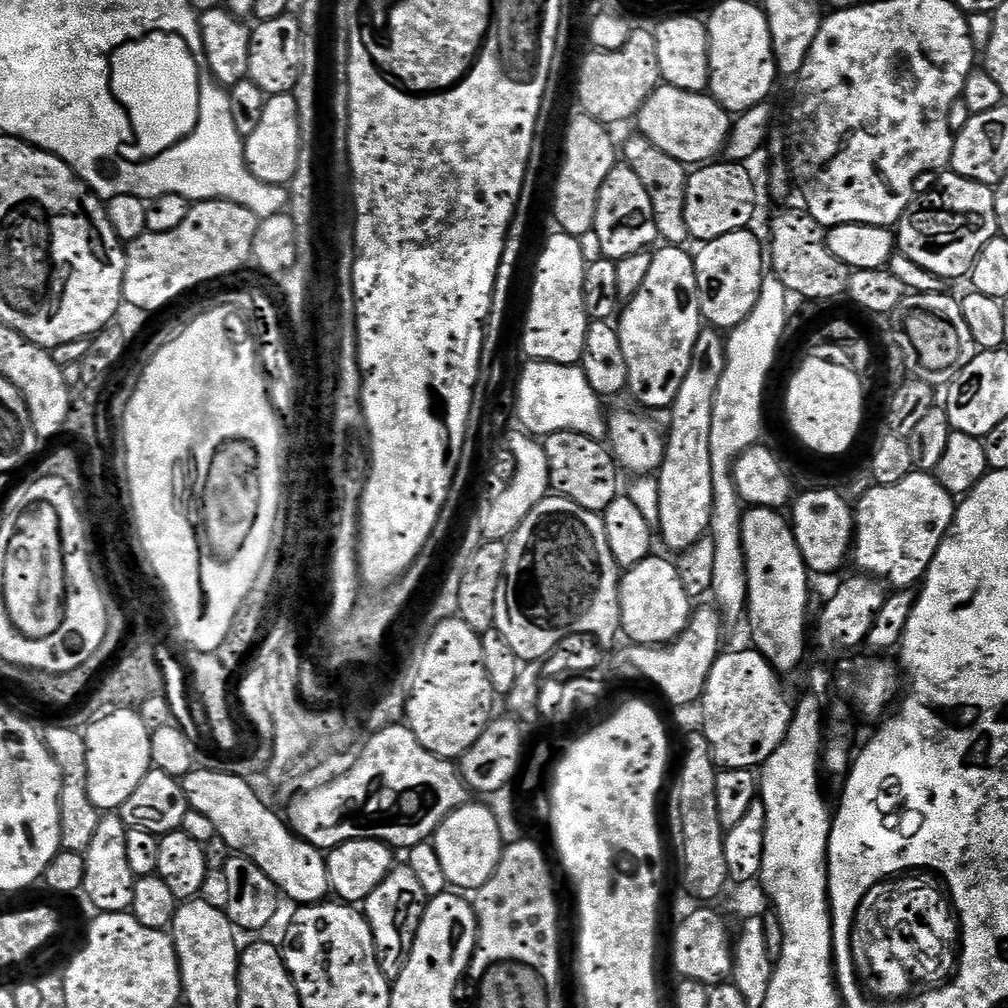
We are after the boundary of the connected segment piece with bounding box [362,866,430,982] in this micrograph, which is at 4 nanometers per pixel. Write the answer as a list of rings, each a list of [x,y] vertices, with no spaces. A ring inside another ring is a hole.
[[[396,866],[391,874],[382,878],[382,882],[378,882],[374,894],[370,894],[362,902],[363,914],[370,922],[370,930],[374,934],[378,966],[382,966],[382,974],[386,974],[390,982],[394,982],[398,974],[406,970],[406,961],[410,959],[410,950],[414,946],[414,938],[422,922],[424,905],[429,899],[414,875],[414,870],[407,866]]]

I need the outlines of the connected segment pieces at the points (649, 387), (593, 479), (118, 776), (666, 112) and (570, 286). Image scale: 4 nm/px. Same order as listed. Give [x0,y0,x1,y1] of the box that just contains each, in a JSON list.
[[618,246,702,409],[543,430,621,513],[83,708,153,813],[638,83,734,166],[520,230,590,365]]

